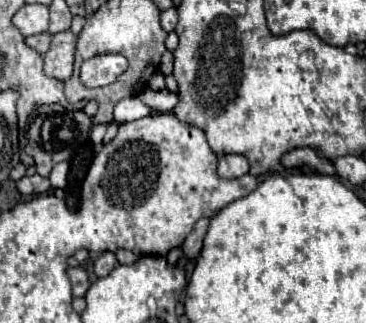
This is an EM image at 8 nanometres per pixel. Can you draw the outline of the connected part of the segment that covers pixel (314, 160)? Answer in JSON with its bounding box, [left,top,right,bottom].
[281,148,337,176]

